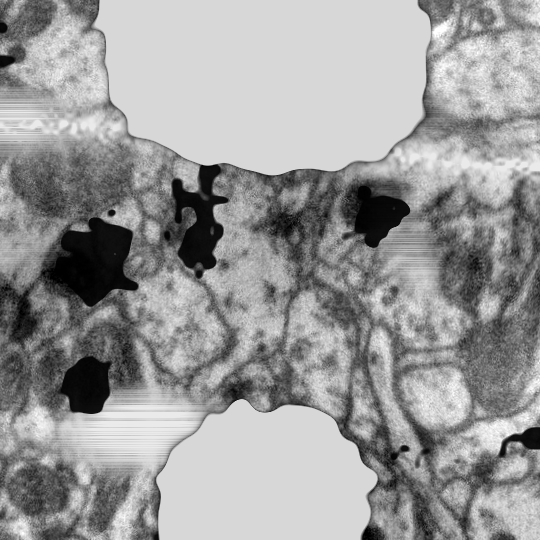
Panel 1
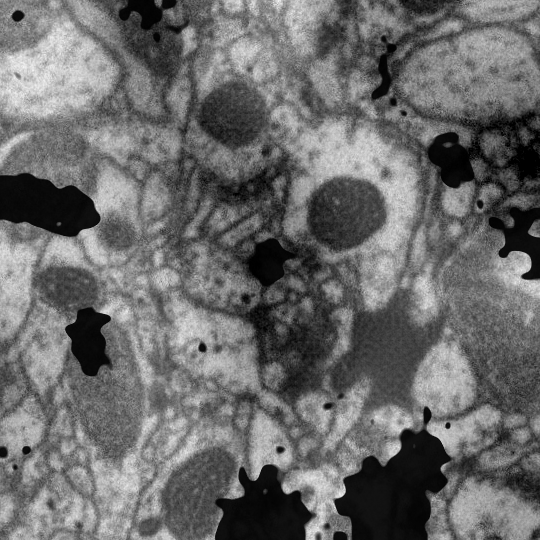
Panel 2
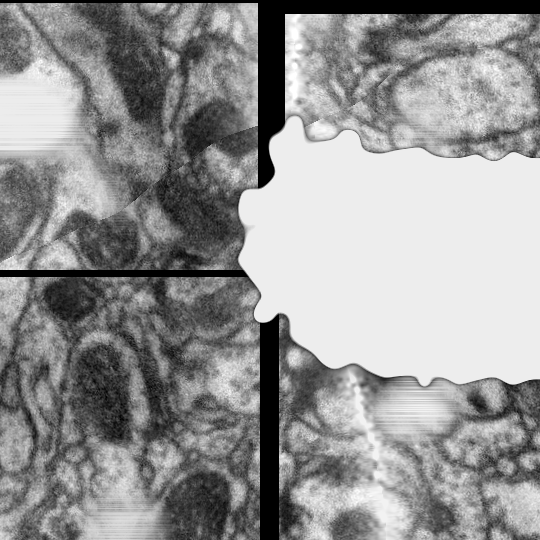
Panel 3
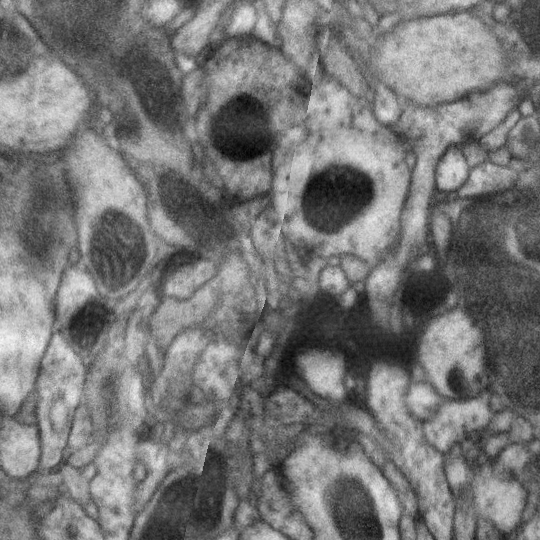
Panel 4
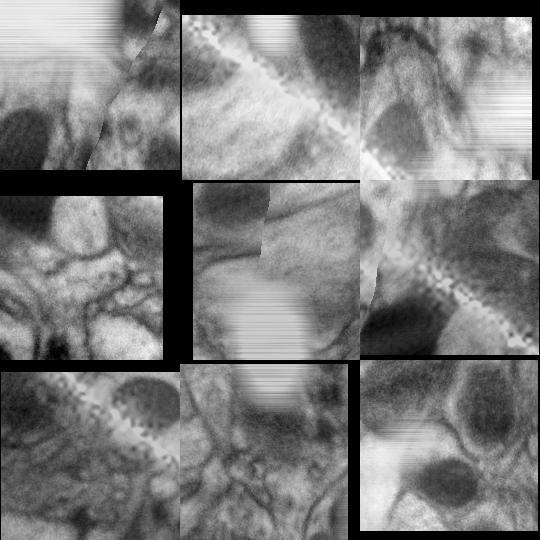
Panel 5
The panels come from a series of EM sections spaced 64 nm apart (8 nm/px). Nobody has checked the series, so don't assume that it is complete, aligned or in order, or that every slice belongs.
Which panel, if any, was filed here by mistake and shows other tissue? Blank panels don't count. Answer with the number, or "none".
none

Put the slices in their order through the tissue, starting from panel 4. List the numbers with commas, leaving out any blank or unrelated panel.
4, 3, 5, 2, 1

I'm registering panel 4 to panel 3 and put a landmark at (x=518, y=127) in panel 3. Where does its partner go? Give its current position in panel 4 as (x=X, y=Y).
(x=492, y=88)

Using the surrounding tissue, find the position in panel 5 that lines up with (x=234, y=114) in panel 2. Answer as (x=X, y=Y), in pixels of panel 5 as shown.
(x=398, y=147)

